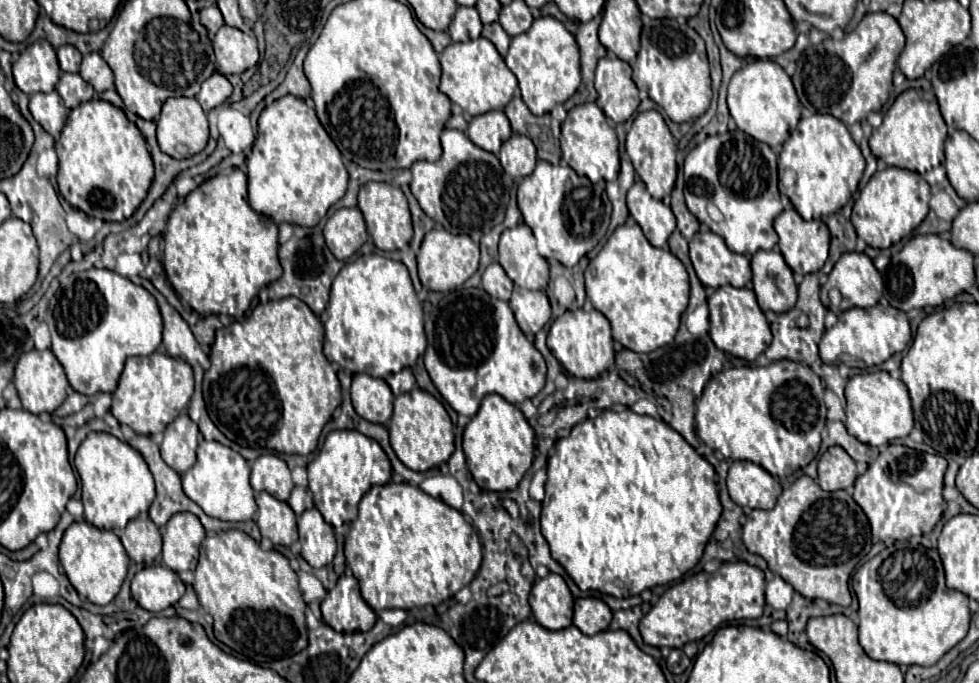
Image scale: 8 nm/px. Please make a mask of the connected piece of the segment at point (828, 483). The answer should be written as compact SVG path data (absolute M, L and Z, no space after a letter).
M835 445L823 453L823 457L819 459L819 479L817 479L823 491L847 489L853 485L855 479L857 479L855 461L851 461L851 457L843 453L843 449Z

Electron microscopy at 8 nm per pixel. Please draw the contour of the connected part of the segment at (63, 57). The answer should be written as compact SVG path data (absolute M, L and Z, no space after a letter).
M63 45L63 47L57 49L57 59L59 59L61 71L79 73L79 65L81 65L83 55L73 45Z

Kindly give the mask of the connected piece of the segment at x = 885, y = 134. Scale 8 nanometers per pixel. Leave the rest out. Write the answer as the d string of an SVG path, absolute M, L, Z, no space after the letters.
M909 89L909 91L903 91L889 107L889 111L883 117L883 125L879 129L873 129L873 135L869 137L869 147L873 155L877 159L883 159L887 165L925 175L931 169L929 129L933 127L947 127L939 111L937 97L931 91Z

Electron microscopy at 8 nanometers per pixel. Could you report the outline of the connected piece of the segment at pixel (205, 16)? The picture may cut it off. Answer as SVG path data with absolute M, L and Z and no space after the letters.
M217 7L201 9L201 11L199 11L199 15L201 15L201 23L203 23L203 25L207 27L207 31L209 31L209 37L213 37L213 35L219 31L219 27L223 27L223 25L225 25L223 15L219 13L219 9L217 9Z

